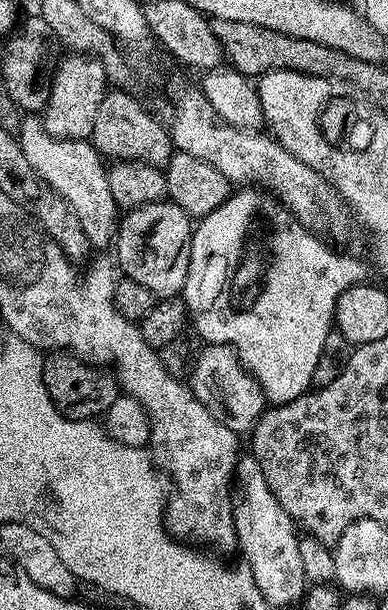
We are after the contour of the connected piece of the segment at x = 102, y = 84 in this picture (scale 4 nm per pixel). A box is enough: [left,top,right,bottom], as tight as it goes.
[42,53,110,141]

